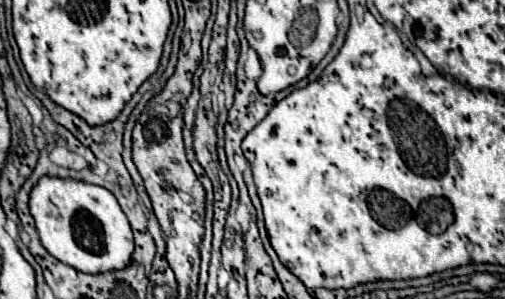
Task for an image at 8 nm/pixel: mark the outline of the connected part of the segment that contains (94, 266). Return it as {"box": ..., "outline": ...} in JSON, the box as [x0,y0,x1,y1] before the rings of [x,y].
{"box":[30,176,132,274],"outline":[[[44,176],[30,192],[30,214],[34,216],[42,246],[78,272],[102,274],[124,270],[132,264],[132,228],[114,194],[102,186]]]}

